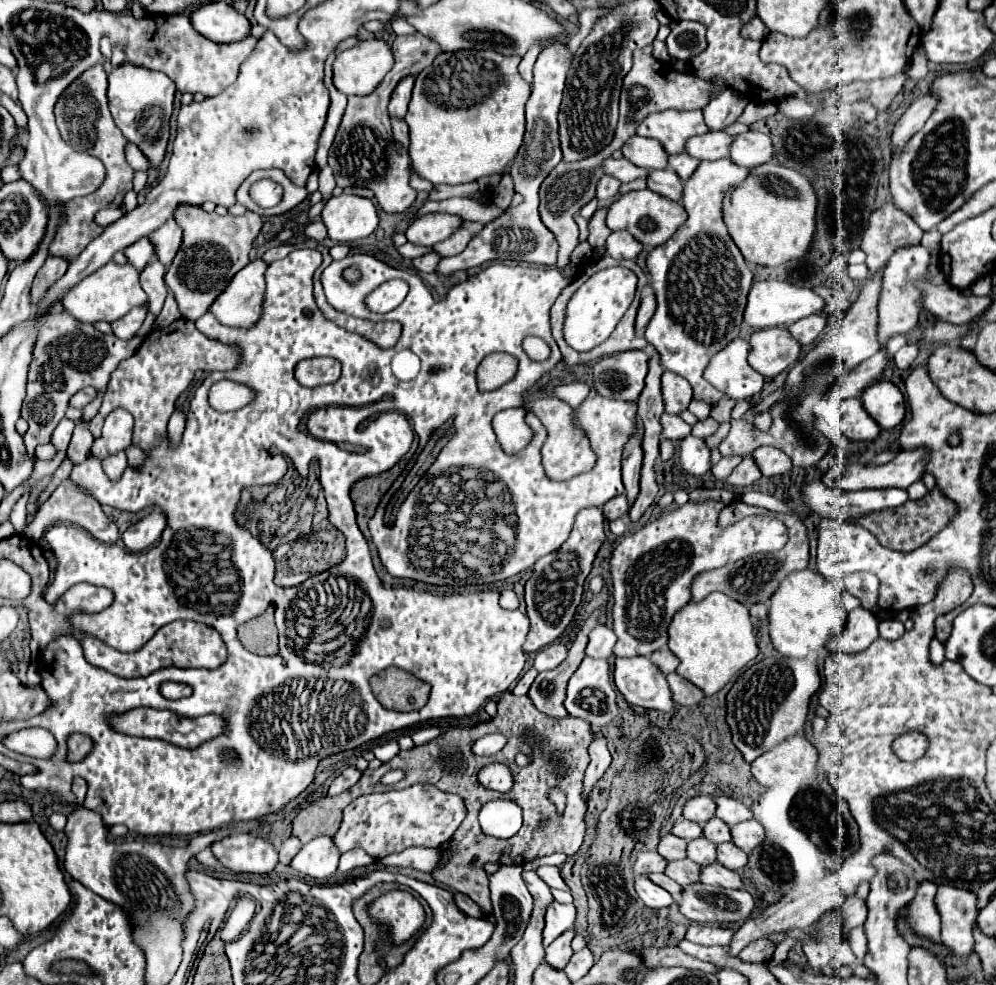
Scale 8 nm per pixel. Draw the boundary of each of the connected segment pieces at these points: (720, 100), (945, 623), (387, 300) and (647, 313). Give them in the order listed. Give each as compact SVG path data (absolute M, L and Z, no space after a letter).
M724 89L722 95L714 97L704 107L706 125L710 129L714 129L714 131L724 131L726 127L736 123L736 119L742 115L742 111L748 105L748 101L750 99L746 99L744 95L740 97L740 93L736 93L734 89Z
M960 609L950 611L950 613L946 613L946 615L940 615L940 617L936 619L936 637L938 637L940 643L944 643L944 641L948 639L948 635L950 635L950 631L952 631L952 619L956 617L958 611L960 611Z
M392 279L392 281L382 283L378 289L374 289L366 297L366 305L370 307L370 311L388 313L396 309L404 301L406 295L408 295L408 283L400 279Z
M646 285L642 289L642 303L640 303L640 309L638 309L638 317L636 317L636 333L638 335L644 335L644 329L650 321L650 317L654 315L656 311L656 297L654 297L654 291L650 285Z

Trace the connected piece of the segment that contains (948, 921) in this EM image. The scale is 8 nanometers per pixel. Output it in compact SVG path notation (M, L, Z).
M938 885L936 907L942 917L942 943L958 957L974 949L972 923L976 919L976 895L966 889Z

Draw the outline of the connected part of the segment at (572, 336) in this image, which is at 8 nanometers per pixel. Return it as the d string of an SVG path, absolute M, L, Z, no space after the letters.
M608 267L604 271L594 273L568 301L566 305L566 315L564 315L564 339L568 345L572 345L576 351L590 351L602 341L610 337L618 321L624 317L626 309L630 307L634 293L636 293L636 283L638 279L630 269L626 267Z

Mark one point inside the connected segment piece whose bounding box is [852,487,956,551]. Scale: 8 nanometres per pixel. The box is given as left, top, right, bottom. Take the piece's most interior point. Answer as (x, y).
(908, 527)

